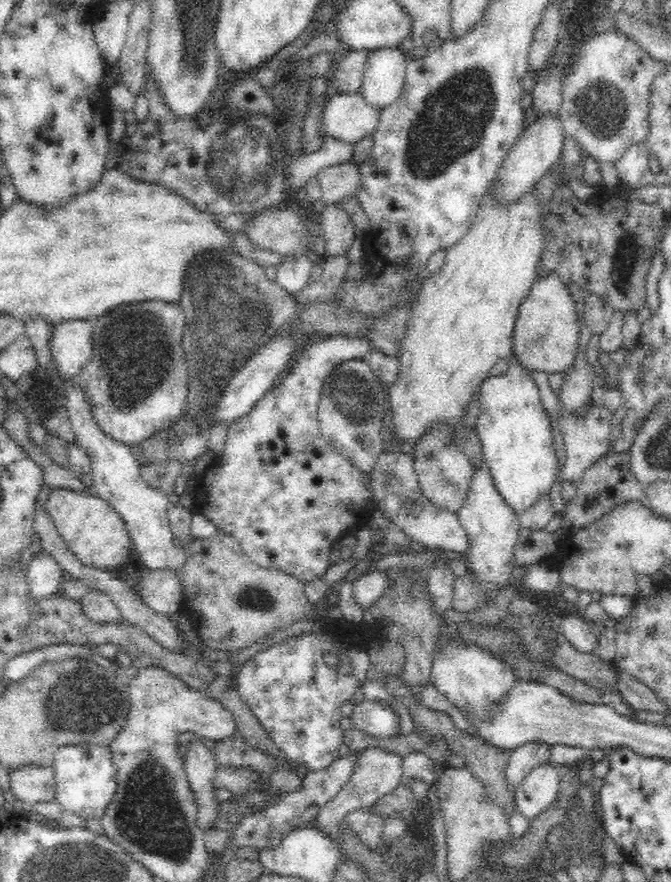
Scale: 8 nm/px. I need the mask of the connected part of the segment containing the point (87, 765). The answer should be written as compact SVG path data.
M62 746L54 758L54 798L70 814L96 818L114 796L114 768L108 746Z

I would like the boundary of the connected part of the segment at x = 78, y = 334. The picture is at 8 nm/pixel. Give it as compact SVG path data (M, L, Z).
M62 320L52 324L46 342L48 358L54 362L62 376L76 374L84 362L90 358L90 330L94 320Z

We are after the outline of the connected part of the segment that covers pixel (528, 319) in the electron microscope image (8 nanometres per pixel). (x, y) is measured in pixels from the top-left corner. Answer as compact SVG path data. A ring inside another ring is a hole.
M556 272L540 274L536 278L530 294L520 302L516 314L518 316L510 334L512 354L518 356L526 368L556 374L574 366L574 354L580 340L580 322L576 314L576 302Z

